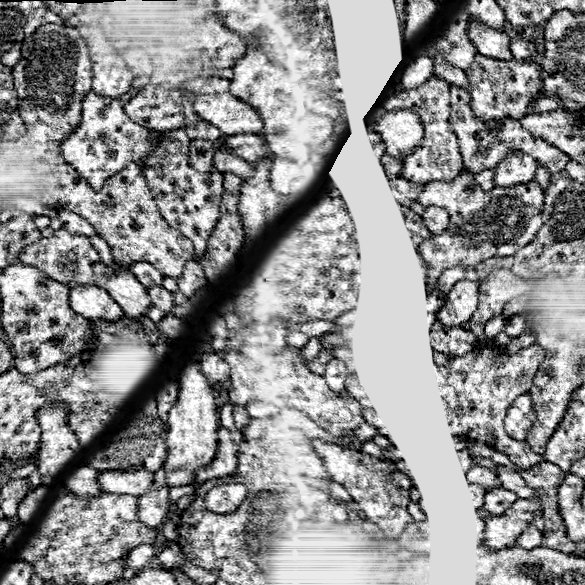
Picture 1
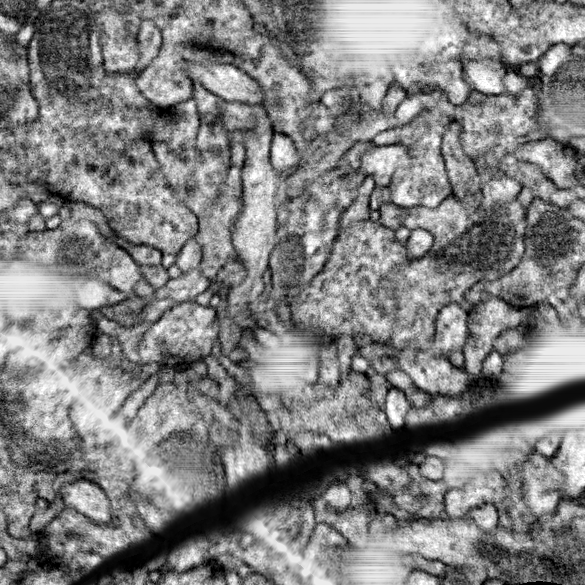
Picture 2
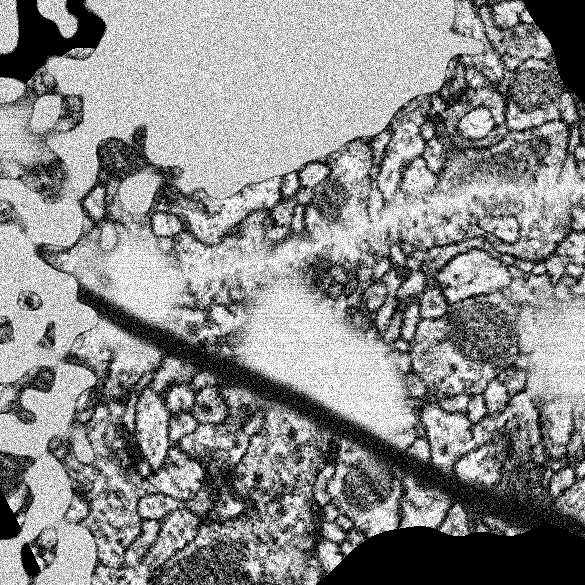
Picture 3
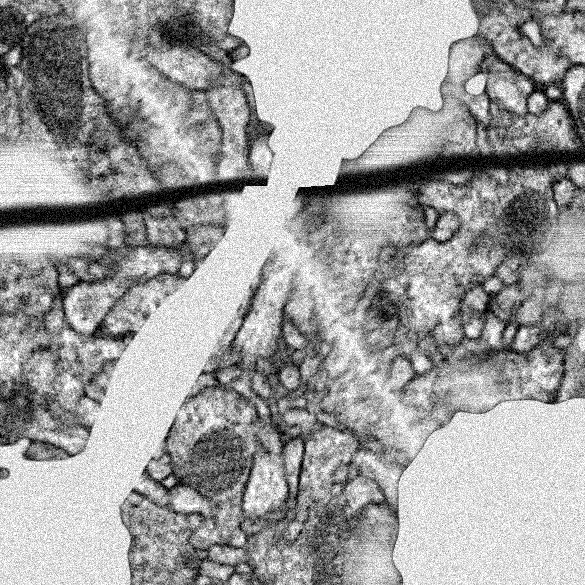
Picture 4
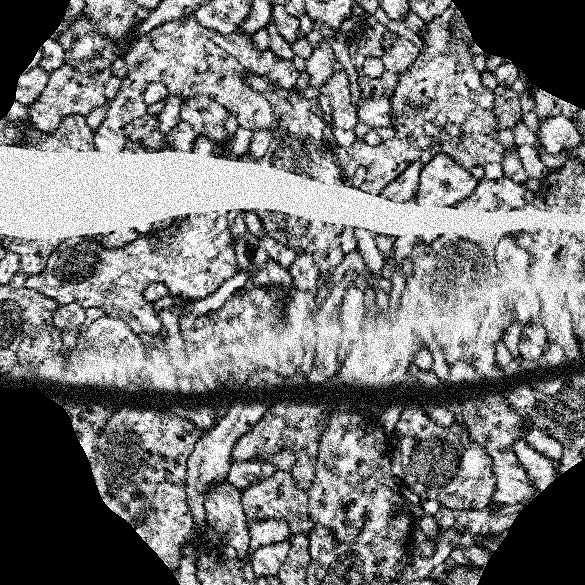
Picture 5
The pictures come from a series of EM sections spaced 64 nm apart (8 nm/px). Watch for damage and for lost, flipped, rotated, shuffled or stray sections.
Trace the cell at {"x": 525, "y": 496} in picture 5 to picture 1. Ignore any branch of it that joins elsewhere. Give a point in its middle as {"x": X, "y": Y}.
{"x": 37, "y": 315}

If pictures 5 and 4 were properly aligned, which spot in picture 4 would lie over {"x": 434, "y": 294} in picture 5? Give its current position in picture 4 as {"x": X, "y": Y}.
{"x": 233, "y": 437}

